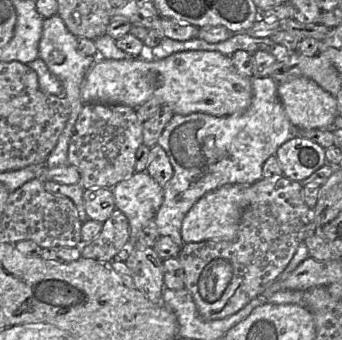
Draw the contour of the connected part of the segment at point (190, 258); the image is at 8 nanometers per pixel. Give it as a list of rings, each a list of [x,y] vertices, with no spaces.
[[[285,176],[262,178],[245,186],[245,208],[240,226],[232,241],[207,240],[185,243],[177,258],[185,273],[185,288],[191,293],[197,310],[204,320],[225,319],[236,314],[251,300],[263,294],[285,270],[298,246],[304,242],[307,225],[315,220],[314,209],[305,203],[301,182]]]

